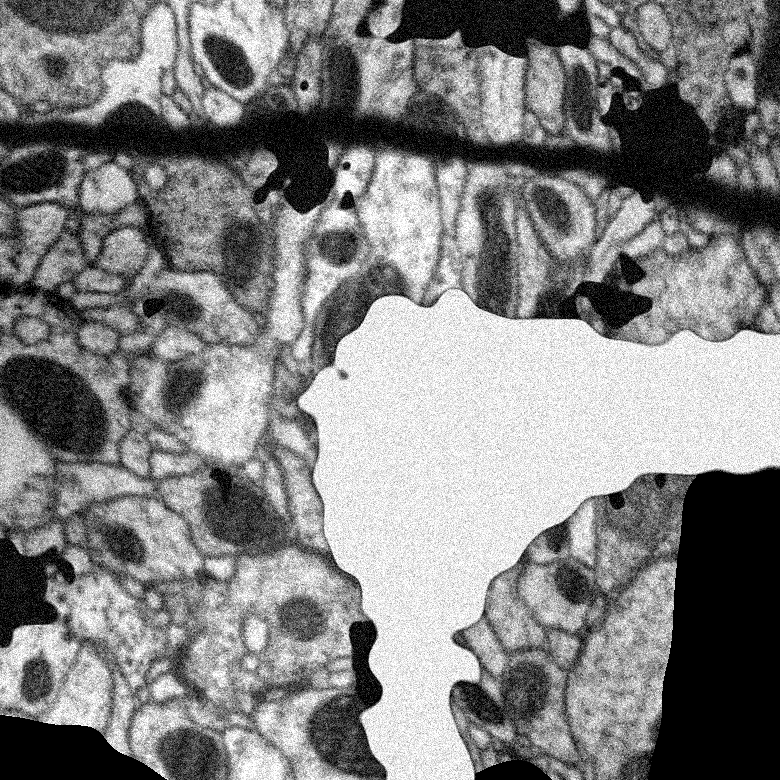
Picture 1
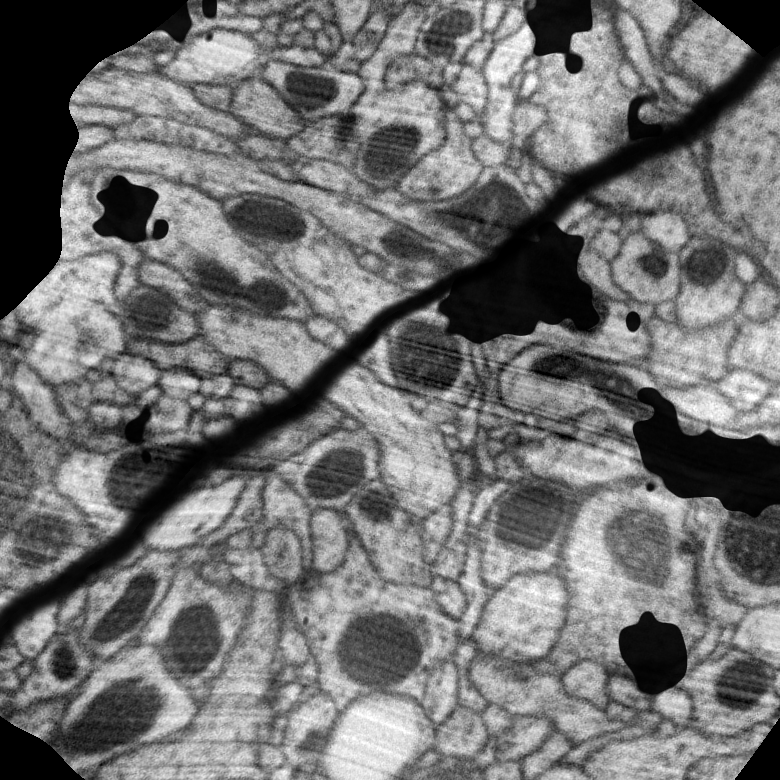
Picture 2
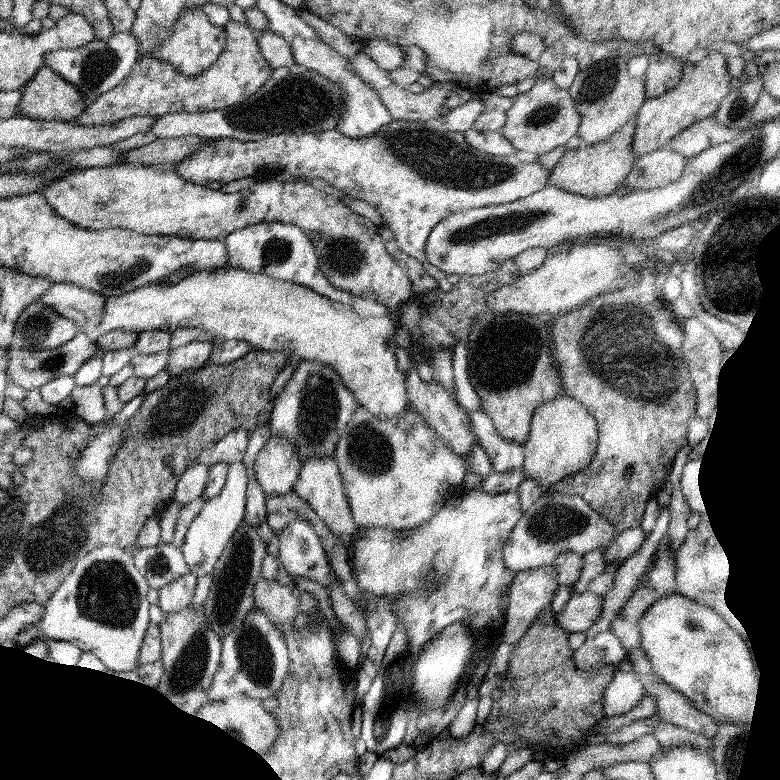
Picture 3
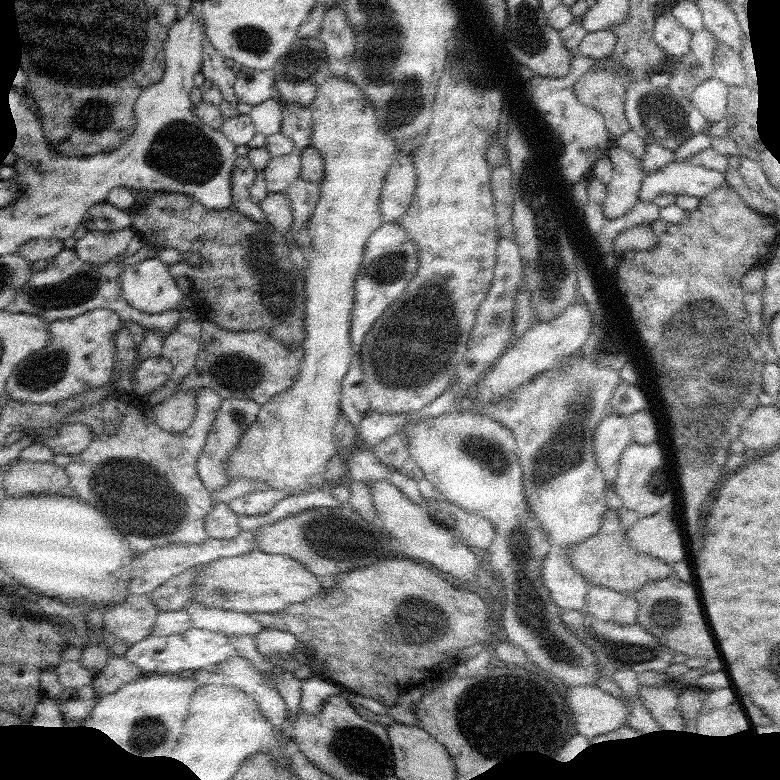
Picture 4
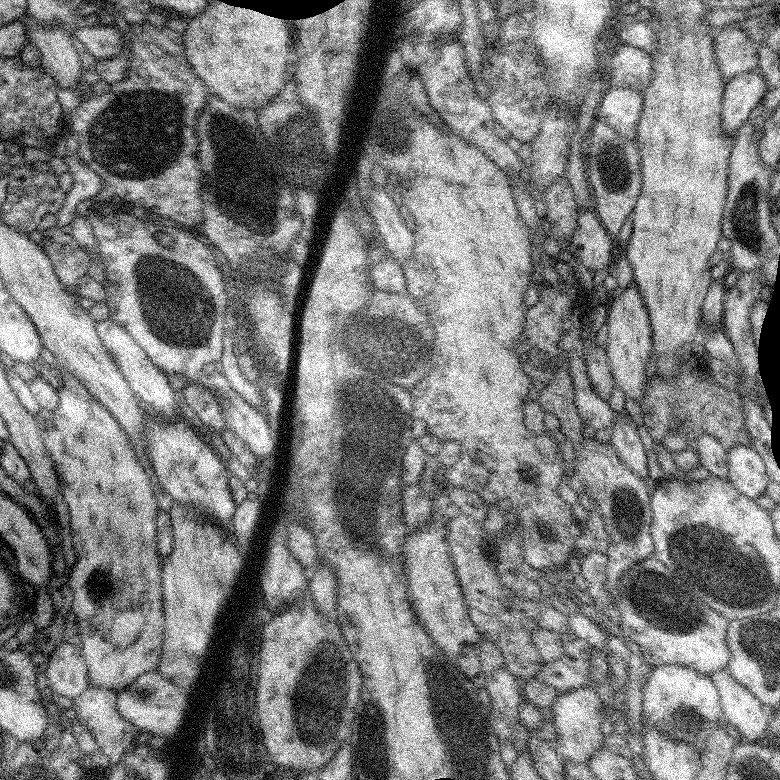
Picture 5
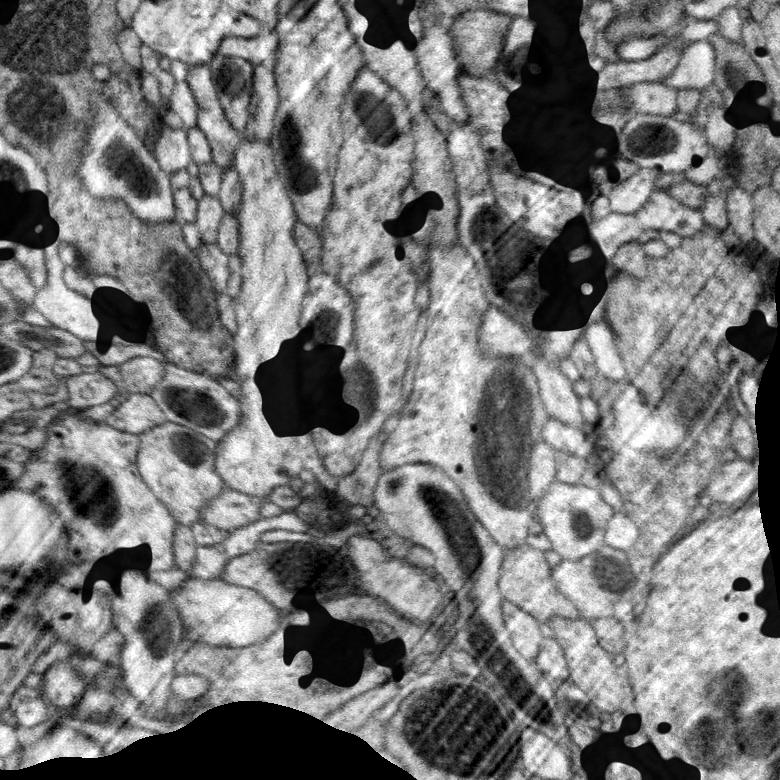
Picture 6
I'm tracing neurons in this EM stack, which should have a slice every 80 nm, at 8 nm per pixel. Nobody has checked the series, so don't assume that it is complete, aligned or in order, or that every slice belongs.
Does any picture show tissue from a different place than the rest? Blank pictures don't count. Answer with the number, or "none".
5

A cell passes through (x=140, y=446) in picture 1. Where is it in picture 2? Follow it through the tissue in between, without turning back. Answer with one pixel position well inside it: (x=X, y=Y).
(x=450, y=596)

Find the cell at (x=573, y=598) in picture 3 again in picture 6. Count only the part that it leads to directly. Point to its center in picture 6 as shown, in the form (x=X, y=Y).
(x=63, y=687)

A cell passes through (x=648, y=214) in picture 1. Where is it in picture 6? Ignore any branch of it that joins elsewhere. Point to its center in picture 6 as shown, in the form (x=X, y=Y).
(x=628, y=197)

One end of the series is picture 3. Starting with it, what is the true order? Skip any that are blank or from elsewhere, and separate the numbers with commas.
3, 6, 2, 4, 1

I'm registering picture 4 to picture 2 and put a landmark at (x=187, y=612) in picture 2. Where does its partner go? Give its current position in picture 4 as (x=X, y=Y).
(x=66, y=341)

